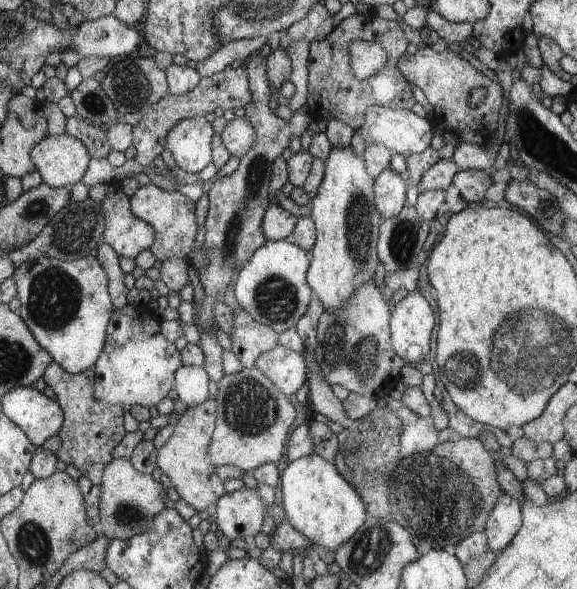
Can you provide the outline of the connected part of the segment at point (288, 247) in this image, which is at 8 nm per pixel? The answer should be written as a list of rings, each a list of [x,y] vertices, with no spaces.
[[[287,239],[268,241],[257,250],[246,266],[241,268],[234,286],[235,300],[255,321],[273,328],[278,334],[292,326],[296,327],[312,302],[313,291],[308,283],[311,262],[311,252]]]

